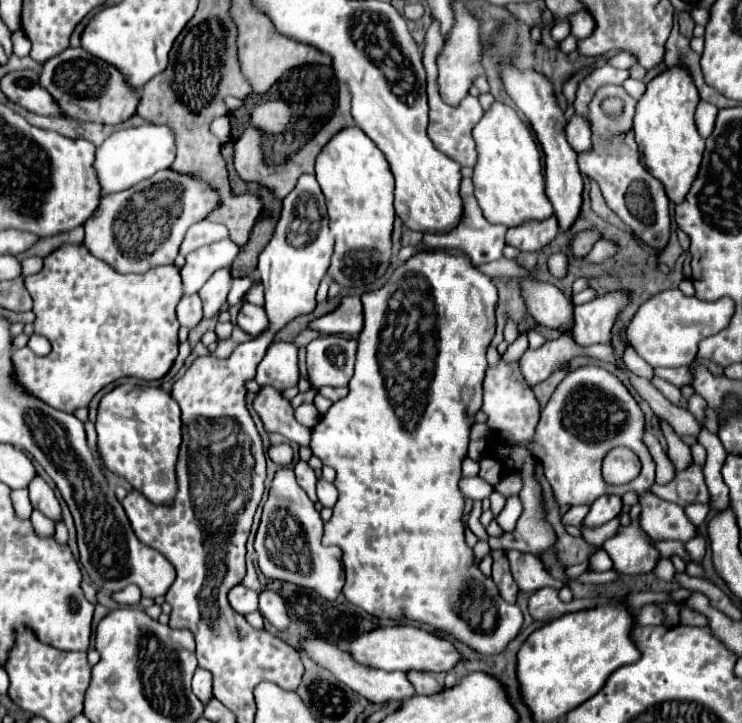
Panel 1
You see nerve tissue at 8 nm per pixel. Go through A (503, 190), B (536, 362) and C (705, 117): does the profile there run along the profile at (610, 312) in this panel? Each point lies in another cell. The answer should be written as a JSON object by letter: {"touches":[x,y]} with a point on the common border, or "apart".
{"A":"apart","B":{"touches":[585,346]},"C":"apart"}

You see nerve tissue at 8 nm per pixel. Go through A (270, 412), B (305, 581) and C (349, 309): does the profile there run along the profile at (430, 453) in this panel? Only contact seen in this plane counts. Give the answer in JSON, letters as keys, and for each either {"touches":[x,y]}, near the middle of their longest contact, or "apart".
{"A":{"touches":[310,437]},"B":{"touches":[341,551]},"C":{"touches":[362,316]}}

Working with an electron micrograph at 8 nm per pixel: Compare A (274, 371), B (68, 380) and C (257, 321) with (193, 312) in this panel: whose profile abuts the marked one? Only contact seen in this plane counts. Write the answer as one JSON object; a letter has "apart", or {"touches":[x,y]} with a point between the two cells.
{"A":"apart","B":{"touches":[176,312]},"C":"apart"}

